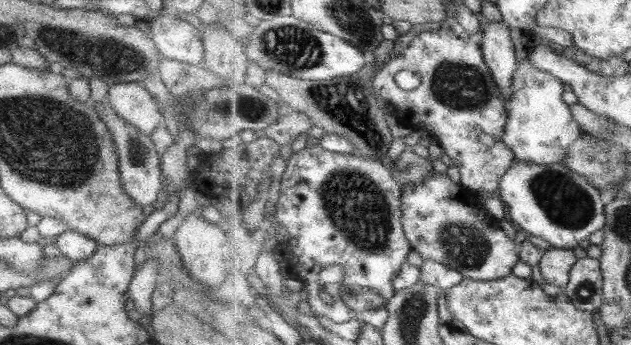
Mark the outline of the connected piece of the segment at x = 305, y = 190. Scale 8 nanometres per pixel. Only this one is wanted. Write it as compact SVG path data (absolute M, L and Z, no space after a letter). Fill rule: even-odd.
M319 145L306 146L293 153L281 180L280 196L275 205L273 214L280 226L284 227L290 236L288 244L291 246L292 260L289 272L291 276L304 280L307 286L308 298L311 307L318 316L331 318L334 322L345 323L350 320L364 320L368 324L384 328L389 319L388 302L396 294L394 279L398 278L402 267L408 260L408 254L413 246L406 236L405 224L402 223L402 214L405 206L401 201L402 186L394 173L386 168L381 161L368 159L347 153L334 153ZM339 264L343 269L343 284L360 284L360 291L379 297L382 305L378 312L360 312L338 306L325 305L320 294L320 272L330 266Z

